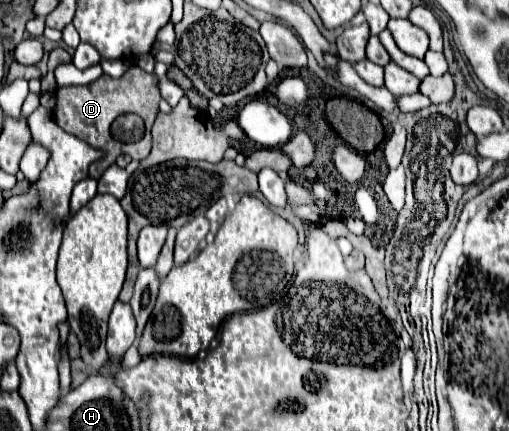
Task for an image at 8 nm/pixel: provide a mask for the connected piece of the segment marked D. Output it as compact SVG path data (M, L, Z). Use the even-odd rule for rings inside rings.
M132 65L120 79L112 79L110 75L102 75L100 79L96 79L90 85L82 85L82 87L62 87L56 89L56 111L54 111L54 119L56 123L66 131L72 133L74 137L86 141L90 147L94 149L102 149L106 151L106 157L102 159L102 163L94 163L90 165L90 177L92 179L100 179L102 173L116 163L116 159L120 155L130 155L136 161L142 161L152 147L152 137L150 137L150 129L152 123L158 115L158 103L160 103L160 91L156 85L156 75L150 75L146 71L142 71L138 65ZM124 113L136 113L138 117L144 119L146 123L146 133L140 141L136 143L122 143L116 141L110 133L110 125L114 123L116 117L124 115Z

